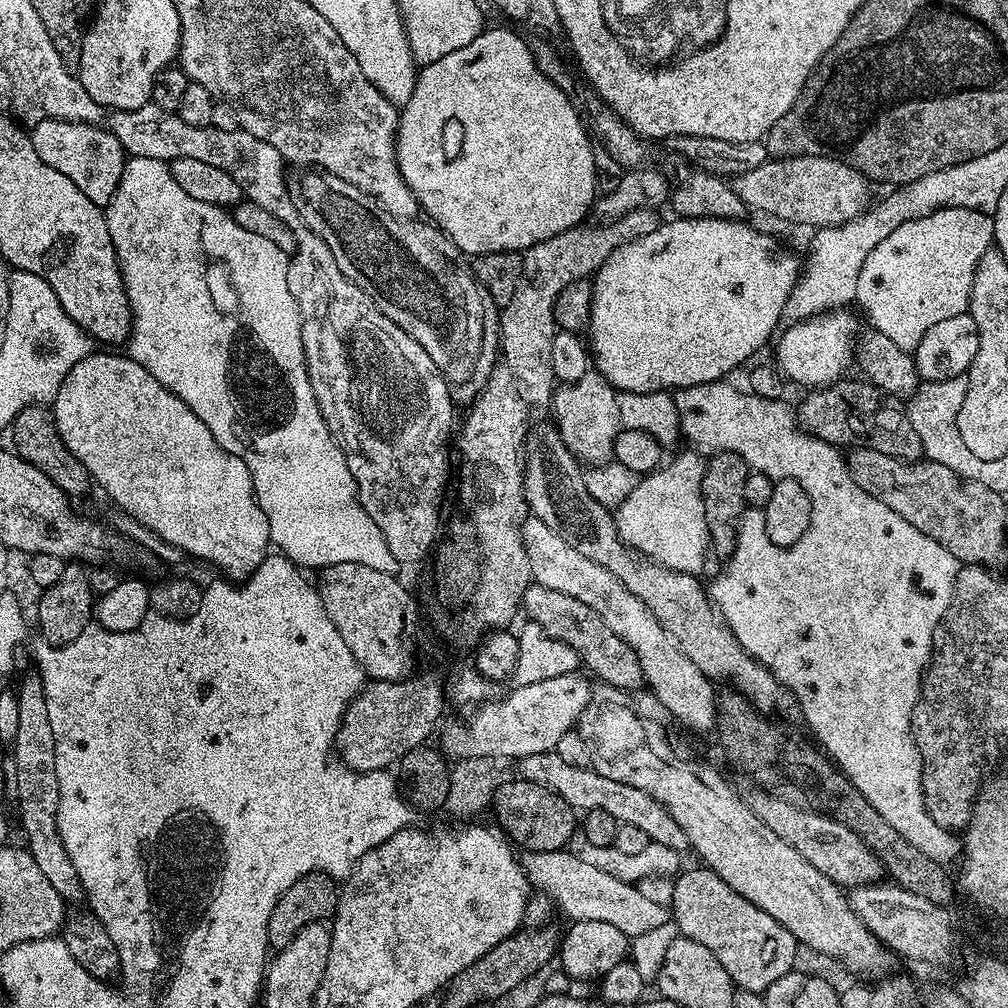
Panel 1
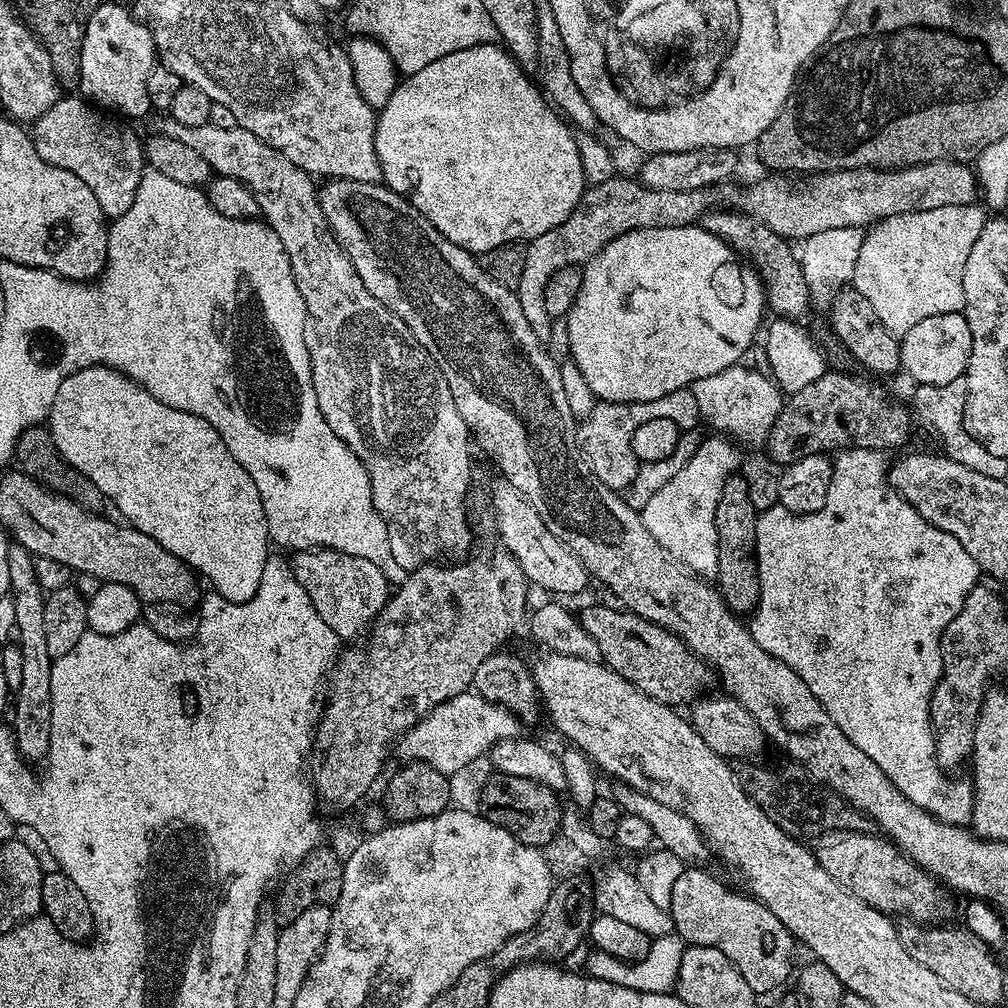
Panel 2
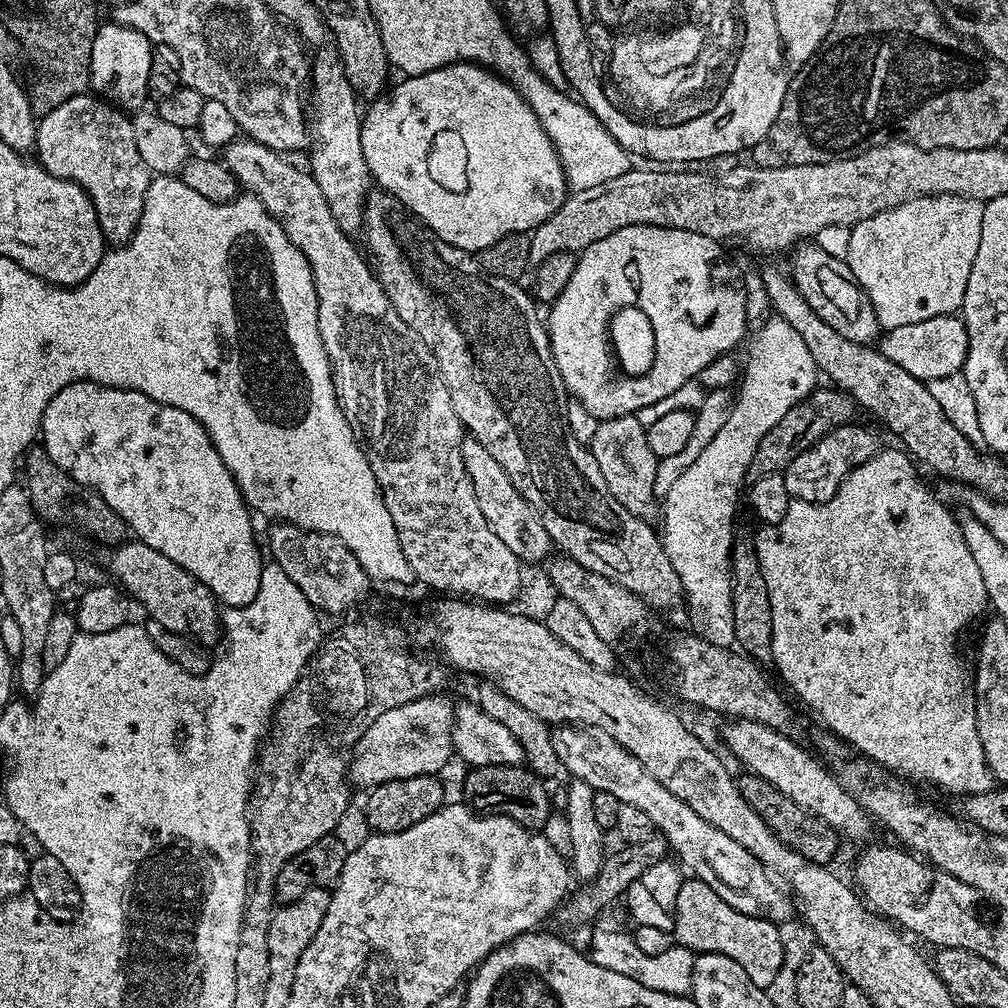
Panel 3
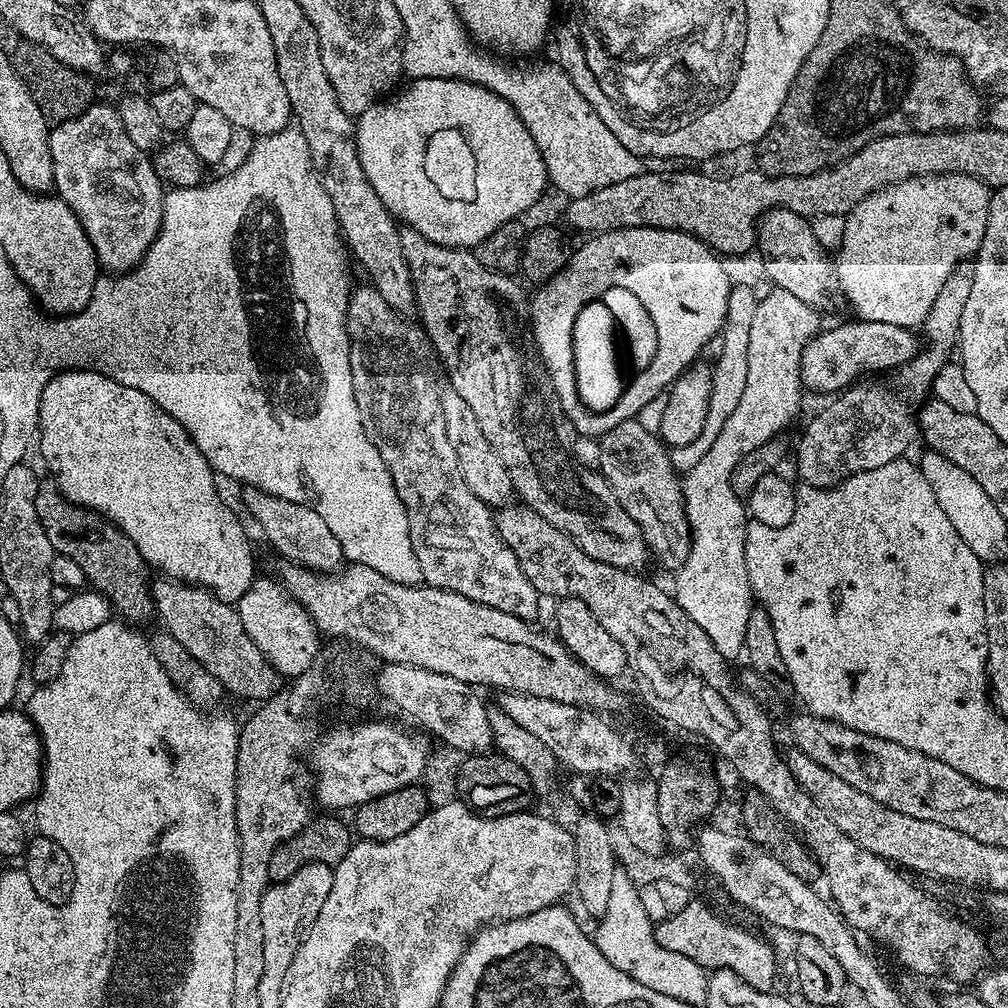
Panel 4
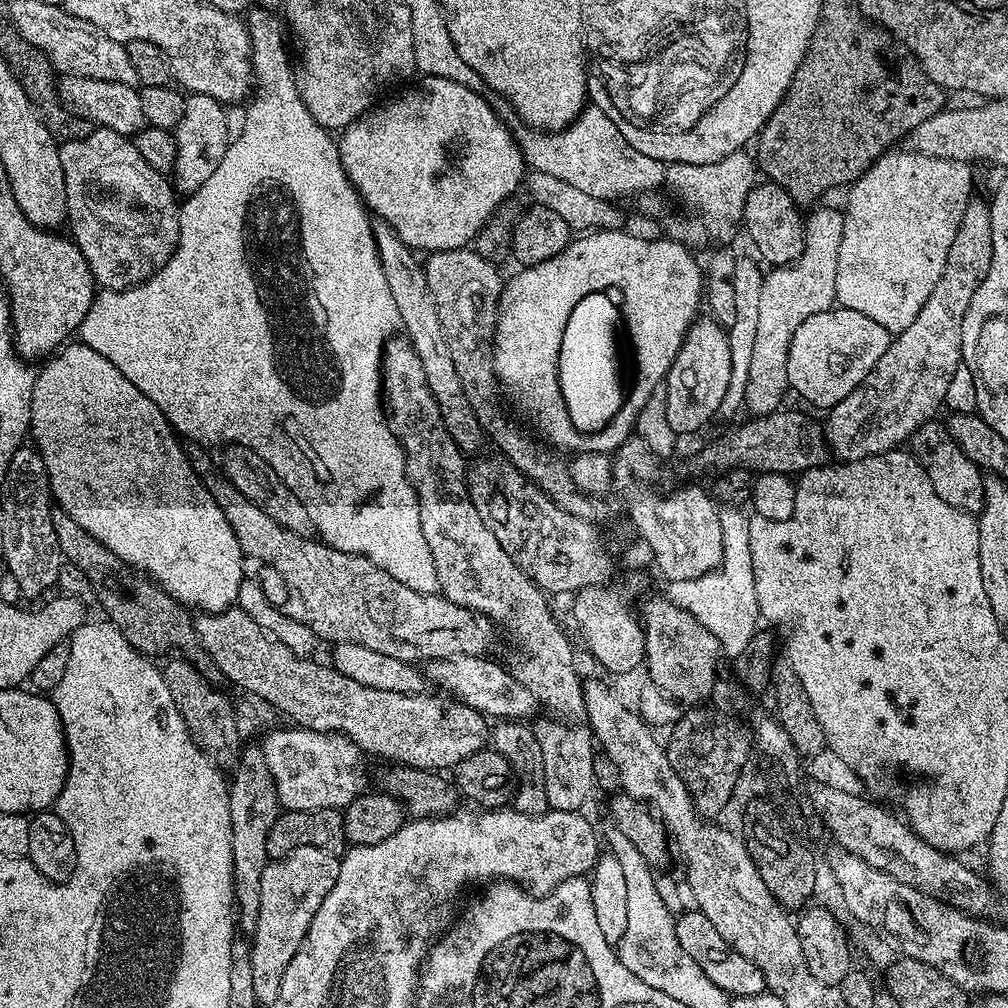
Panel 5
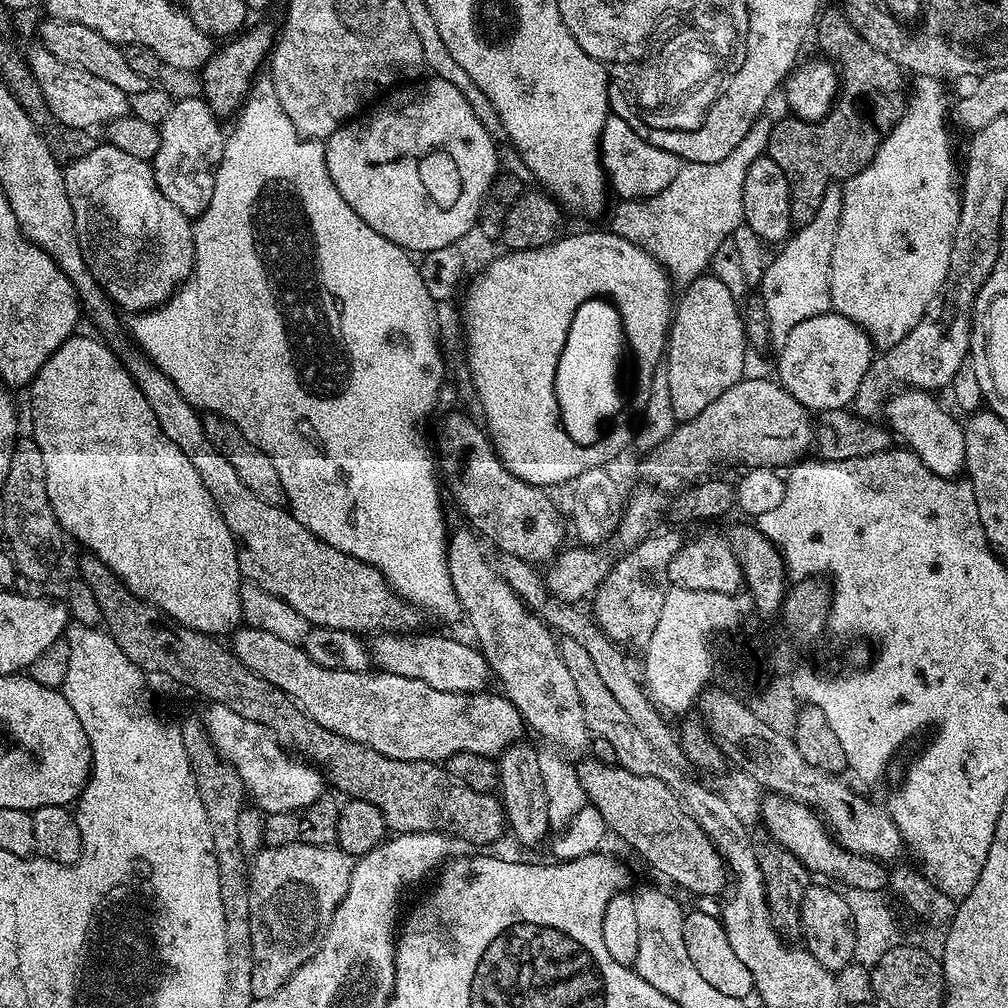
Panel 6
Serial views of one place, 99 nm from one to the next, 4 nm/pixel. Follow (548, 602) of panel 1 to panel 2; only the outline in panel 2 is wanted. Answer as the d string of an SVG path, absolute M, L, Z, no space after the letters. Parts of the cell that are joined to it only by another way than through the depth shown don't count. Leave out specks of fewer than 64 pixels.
M592 604L578 612L581 626L598 642L600 660L626 682L642 690L650 698L669 706L691 705L705 690L714 684L714 673L699 656L687 648L672 632L642 618L623 607L607 608Z

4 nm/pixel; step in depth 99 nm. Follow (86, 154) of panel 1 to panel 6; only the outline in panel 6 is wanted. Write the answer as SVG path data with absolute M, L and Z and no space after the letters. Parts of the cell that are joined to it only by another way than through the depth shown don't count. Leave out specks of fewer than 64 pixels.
M100 142L97 143L94 150L90 150L90 154L82 154L82 158L71 161L64 168L64 181L66 182L66 194L70 198L70 206L74 210L74 230L78 242L82 246L86 266L94 274L97 282L104 285L104 291L107 292L109 300L123 311L125 308L128 314L146 312L165 304L172 293L188 279L189 274L192 273L192 267L196 265L194 262L194 238L192 237L193 221L186 214L182 214L182 210L178 210L178 206L174 206L174 202L170 202L170 198L166 198L166 194L162 194L162 190L158 190L151 163L142 158L134 158L134 154L126 154L126 150L118 150L118 146Z

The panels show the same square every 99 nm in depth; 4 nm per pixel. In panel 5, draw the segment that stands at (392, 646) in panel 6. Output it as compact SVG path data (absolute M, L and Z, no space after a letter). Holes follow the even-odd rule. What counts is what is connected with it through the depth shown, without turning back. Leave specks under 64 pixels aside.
M451 656L441 660L430 660L423 665L422 671L429 681L461 704L478 710L484 716L501 720L527 721L527 716L535 717L538 705L534 694L512 676L507 667L495 664L492 658L485 656ZM448 691L448 692L447 692ZM496 716L496 717L495 717Z

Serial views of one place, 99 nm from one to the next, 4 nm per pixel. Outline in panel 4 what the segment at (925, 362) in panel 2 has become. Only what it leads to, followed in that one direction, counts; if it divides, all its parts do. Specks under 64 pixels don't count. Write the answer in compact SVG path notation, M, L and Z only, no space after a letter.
M852 318L849 324L840 324L837 328L825 327L816 333L808 345L804 347L802 362L800 363L800 382L805 389L812 392L828 392L827 394L839 394L845 388L857 383L863 372L884 372L887 368L899 369L901 364L913 360L918 355L916 348L917 333L910 328L902 326L890 326L890 322L870 322Z

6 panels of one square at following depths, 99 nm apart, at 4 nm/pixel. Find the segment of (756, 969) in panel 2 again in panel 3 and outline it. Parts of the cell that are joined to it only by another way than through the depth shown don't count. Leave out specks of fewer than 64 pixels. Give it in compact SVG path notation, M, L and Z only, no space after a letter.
M688 878L675 889L676 908L674 907L674 923L671 935L681 948L688 948L693 954L709 952L722 954L726 958L734 958L742 970L746 970L746 978L754 982L754 986L768 990L780 976L784 968L784 940L773 921L763 916L751 916L734 910L706 882Z

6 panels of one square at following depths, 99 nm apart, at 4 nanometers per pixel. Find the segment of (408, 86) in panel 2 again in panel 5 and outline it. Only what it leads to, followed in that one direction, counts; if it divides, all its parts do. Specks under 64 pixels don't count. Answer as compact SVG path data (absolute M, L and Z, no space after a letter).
M437 76L427 77L426 82L424 83L428 84L422 85L421 88L412 88L409 92L402 93L397 100L392 100L389 104L382 105L383 103L381 103L379 106L369 108L368 111L359 116L353 124L349 124L347 128L343 129L343 131L339 133L338 147L340 150L340 164L344 167L344 173L347 174L348 181L356 187L356 192L360 195L361 201L367 211L371 213L373 217L384 220L394 230L394 234L398 234L398 238L402 238L402 242L406 242L406 246L408 248L411 248L420 254L431 254L434 252L449 252L455 248L469 247L469 245L475 241L476 235L478 235L478 233L482 230L482 226L489 220L490 217L492 217L492 211L494 211L498 205L503 204L504 201L513 199L513 197L517 195L515 192L518 191L519 188L521 191L522 185L526 180L526 165L523 154L520 152L520 148L513 136L513 129L509 127L508 124L507 126L504 125L503 122L500 121L503 120L501 113L495 112L485 100L483 100L478 94L474 94L474 90L466 90L466 86L458 86L458 82L447 80L446 78L438 78Z

